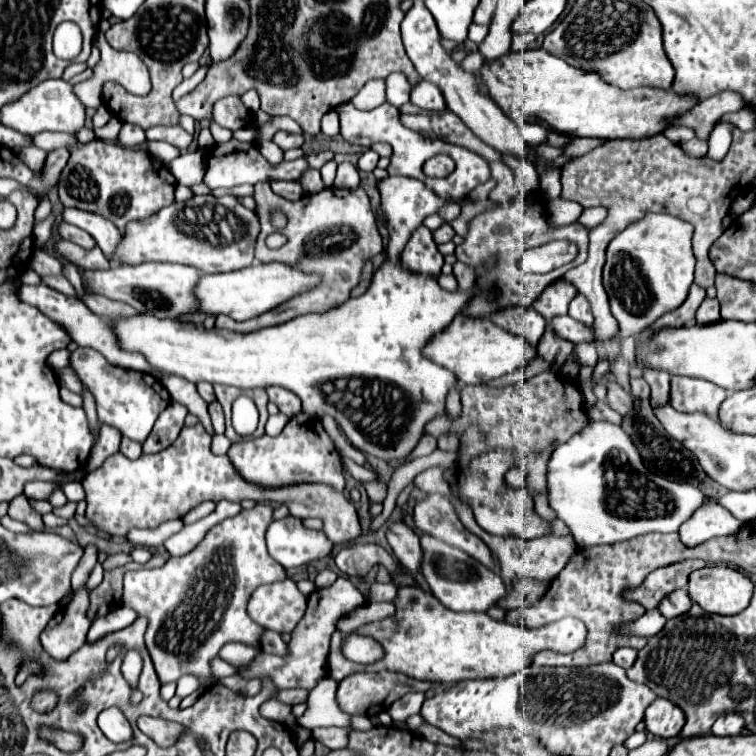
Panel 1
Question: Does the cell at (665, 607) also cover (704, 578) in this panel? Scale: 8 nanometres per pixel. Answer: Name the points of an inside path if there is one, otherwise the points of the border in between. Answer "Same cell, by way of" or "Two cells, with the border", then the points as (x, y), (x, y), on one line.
Two cells, with the border (688, 590), (689, 597), (691, 598), (691, 601), (694, 604)

